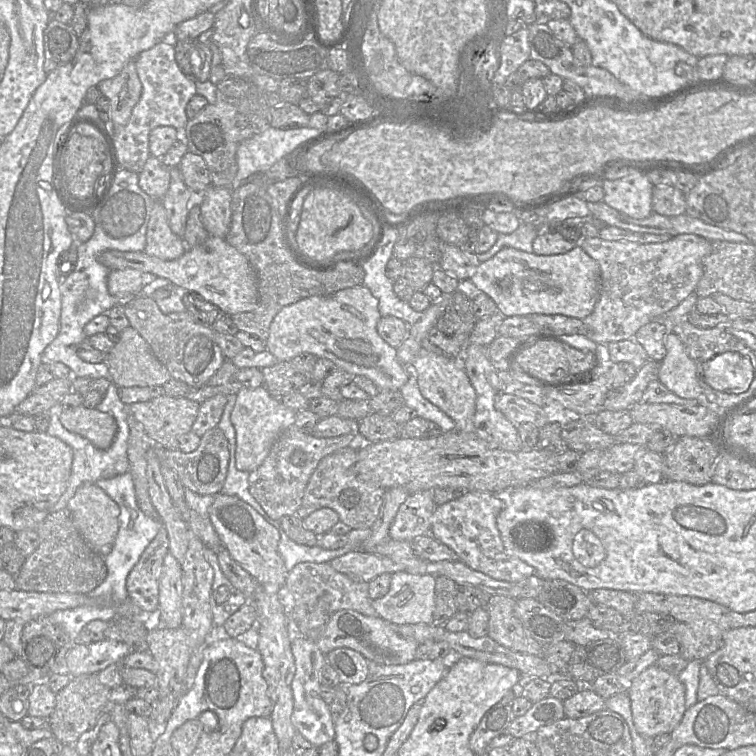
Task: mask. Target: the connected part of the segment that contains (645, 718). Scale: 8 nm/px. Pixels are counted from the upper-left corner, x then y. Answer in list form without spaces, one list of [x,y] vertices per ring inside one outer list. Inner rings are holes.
[[[657,665],[641,672],[627,690],[630,699],[632,718],[639,734],[653,739],[660,734],[670,734],[681,722],[686,711],[685,687],[678,675],[669,673]]]

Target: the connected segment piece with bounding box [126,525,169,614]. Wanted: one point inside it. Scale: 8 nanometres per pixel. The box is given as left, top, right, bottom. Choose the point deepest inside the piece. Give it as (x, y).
(142, 584)

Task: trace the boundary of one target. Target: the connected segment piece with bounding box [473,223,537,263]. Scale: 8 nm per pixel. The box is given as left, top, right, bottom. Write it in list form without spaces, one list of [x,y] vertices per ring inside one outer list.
[[[532,223],[520,224],[520,226],[514,232],[510,234],[498,234],[496,242],[488,251],[484,253],[476,253],[476,248],[475,248],[475,253],[473,258],[477,263],[482,263],[492,258],[497,252],[499,252],[504,247],[512,247],[527,253],[532,253],[533,240],[536,238],[536,236],[537,236],[537,229],[535,229]]]

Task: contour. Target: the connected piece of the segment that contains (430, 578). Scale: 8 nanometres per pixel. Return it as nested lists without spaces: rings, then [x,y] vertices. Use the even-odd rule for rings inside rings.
[[[395,572],[388,592],[371,605],[382,619],[395,624],[431,624],[435,584],[436,577],[430,574]]]

